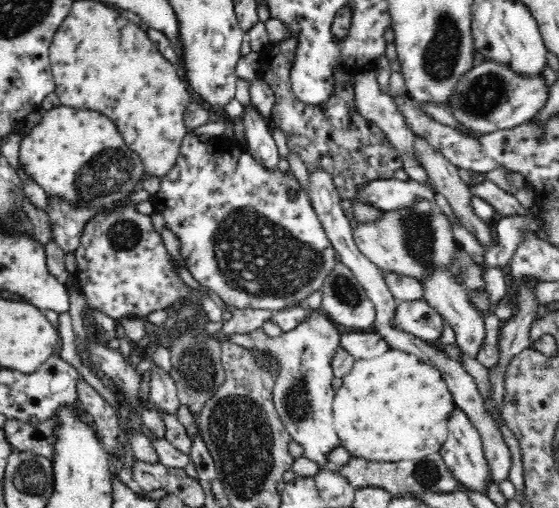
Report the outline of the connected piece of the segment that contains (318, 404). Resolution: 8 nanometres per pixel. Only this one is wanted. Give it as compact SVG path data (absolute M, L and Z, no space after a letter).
M316 311L308 316L297 328L289 332L282 332L277 337L269 337L262 328L255 329L249 334L234 334L230 340L246 349L267 349L279 357L279 371L272 389L273 402L284 428L288 430L290 437L304 447L304 457L319 466L319 473L327 470L328 457L334 449L340 446L338 434L332 421L333 399L336 391L330 381L334 379L331 361L334 349L340 347L340 333L342 328L326 317L321 311Z

